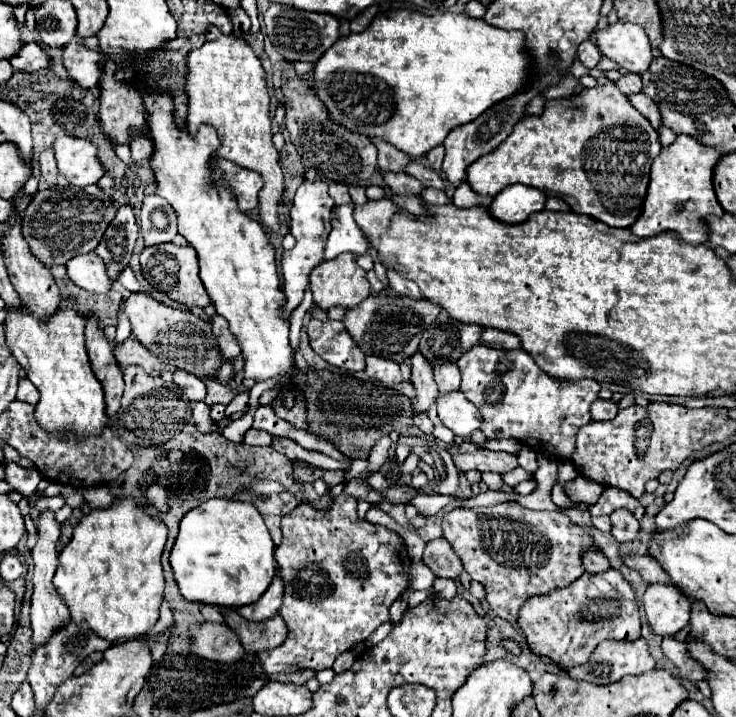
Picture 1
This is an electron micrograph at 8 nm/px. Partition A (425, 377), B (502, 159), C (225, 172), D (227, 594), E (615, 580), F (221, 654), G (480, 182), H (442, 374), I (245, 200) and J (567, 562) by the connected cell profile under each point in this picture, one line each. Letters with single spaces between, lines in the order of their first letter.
A
B G
C I
D
E
F
H
J

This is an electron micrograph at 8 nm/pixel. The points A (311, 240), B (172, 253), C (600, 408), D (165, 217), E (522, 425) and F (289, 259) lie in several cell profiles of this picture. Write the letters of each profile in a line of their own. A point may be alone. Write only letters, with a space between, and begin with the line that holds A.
A F
B
C
D
E

